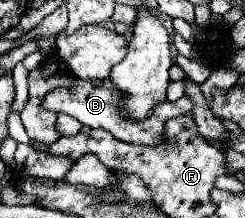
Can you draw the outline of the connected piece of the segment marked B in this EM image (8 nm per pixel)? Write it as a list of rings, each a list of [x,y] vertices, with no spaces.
[[[73,77],[71,89],[57,87],[51,93],[47,93],[45,99],[41,101],[41,107],[47,109],[47,111],[67,113],[67,115],[75,117],[77,121],[81,121],[85,127],[105,129],[113,137],[117,137],[121,141],[127,141],[127,143],[137,143],[137,145],[157,145],[157,143],[161,143],[161,139],[163,139],[163,135],[161,135],[163,133],[163,123],[167,119],[171,119],[171,117],[185,115],[185,113],[193,111],[193,103],[191,103],[191,99],[187,95],[181,97],[179,101],[175,101],[175,103],[171,103],[171,101],[157,103],[151,109],[151,115],[145,117],[143,121],[133,121],[129,117],[123,117],[123,113],[121,113],[123,105],[125,105],[125,95],[119,89],[115,89],[111,79],[101,81],[101,85],[93,85],[93,81],[79,79],[79,77]]]

